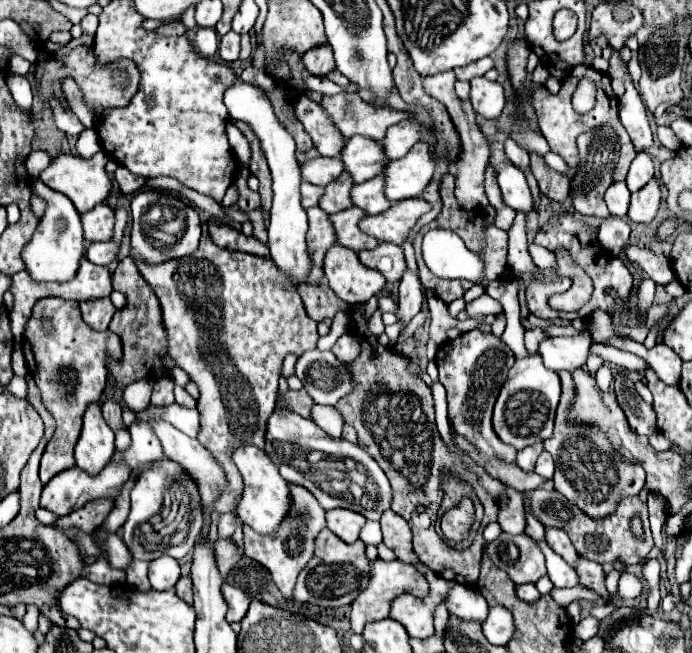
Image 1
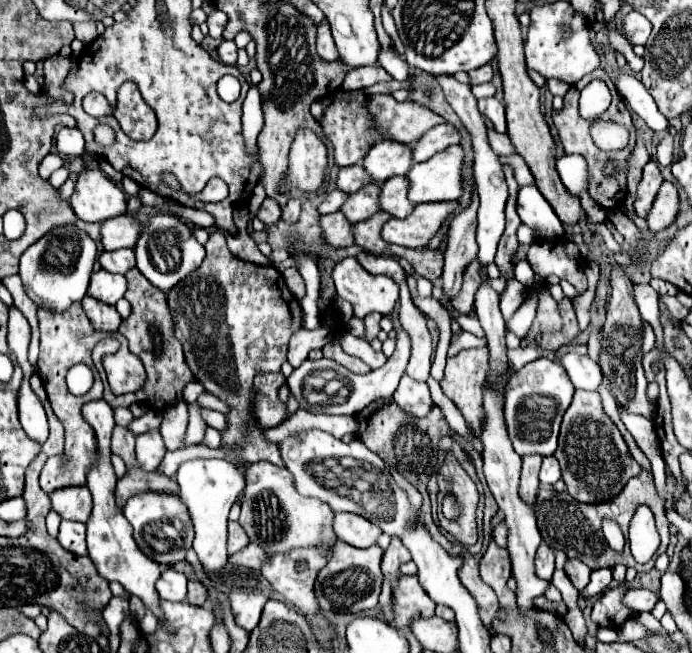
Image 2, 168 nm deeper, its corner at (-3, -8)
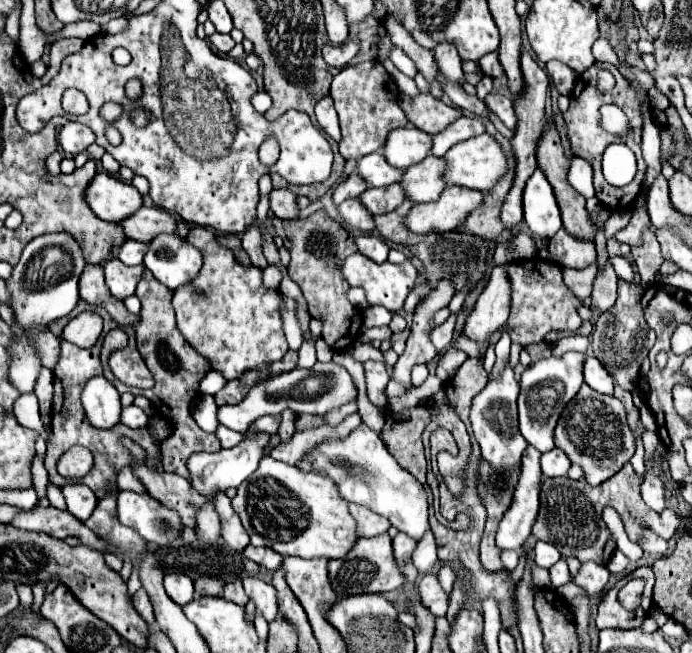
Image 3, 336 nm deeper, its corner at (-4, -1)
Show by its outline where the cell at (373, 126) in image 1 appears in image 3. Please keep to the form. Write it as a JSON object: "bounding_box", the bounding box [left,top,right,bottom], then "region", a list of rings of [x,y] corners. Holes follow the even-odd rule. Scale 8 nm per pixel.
{"bounding_box":[400,94,462,134],"region":[[[418,94],[418,96],[400,96],[400,106],[406,112],[408,120],[428,132],[428,134],[438,134],[446,126],[450,126],[456,118],[462,116],[462,110],[446,106],[442,100],[436,100],[432,94]]]}

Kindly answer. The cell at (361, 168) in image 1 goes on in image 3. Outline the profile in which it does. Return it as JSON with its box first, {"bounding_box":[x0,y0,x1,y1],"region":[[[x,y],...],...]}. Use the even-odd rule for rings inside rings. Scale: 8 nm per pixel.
{"bounding_box":[382,126,432,168],"region":[[[406,126],[392,130],[382,148],[386,160],[396,168],[408,168],[422,162],[432,150],[432,136],[416,130],[416,126]]]}

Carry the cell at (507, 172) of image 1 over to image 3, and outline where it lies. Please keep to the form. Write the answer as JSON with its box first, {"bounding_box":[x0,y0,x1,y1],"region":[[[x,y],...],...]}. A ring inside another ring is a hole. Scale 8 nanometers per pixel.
{"bounding_box":[524,168,562,240],"region":[[[540,168],[534,170],[524,188],[524,220],[528,228],[542,240],[550,240],[552,234],[562,228],[554,190]]]}

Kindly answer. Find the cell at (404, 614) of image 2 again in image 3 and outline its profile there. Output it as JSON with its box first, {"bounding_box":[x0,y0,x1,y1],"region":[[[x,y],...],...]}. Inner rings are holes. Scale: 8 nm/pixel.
{"bounding_box":[420,574,448,616],"region":[[[426,574],[420,580],[420,598],[422,598],[422,604],[434,616],[446,616],[446,610],[448,610],[448,594],[440,586],[436,574]]]}

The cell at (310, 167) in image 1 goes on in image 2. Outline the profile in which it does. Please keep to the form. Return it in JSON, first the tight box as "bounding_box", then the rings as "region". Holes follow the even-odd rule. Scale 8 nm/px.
{"bounding_box":[337,163,373,193],"region":[[[359,163],[351,165],[351,167],[341,167],[337,173],[337,189],[341,189],[343,193],[355,193],[359,191],[365,183],[373,183],[371,177],[361,169]]]}

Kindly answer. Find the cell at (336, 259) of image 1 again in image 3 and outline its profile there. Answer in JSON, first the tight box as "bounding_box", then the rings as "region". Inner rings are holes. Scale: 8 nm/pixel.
{"bounding_box":[342,252,418,312],"region":[[[356,252],[352,256],[348,256],[342,264],[342,274],[344,278],[348,280],[350,286],[360,286],[366,290],[366,296],[368,296],[368,302],[374,306],[374,304],[380,304],[384,306],[388,312],[398,312],[402,310],[404,306],[404,300],[406,296],[412,292],[414,284],[416,284],[416,276],[418,276],[418,270],[412,266],[410,260],[402,262],[402,264],[392,264],[392,262],[384,262],[384,264],[376,264],[372,262],[370,258],[366,258],[364,254]]]}

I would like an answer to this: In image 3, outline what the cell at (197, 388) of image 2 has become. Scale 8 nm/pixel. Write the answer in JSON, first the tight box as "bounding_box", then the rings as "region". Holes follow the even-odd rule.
{"bounding_box":[200,370,228,396],"region":[[[212,370],[212,372],[210,372],[208,376],[204,376],[204,380],[200,382],[200,392],[214,396],[216,392],[220,392],[220,390],[226,386],[226,382],[228,382],[228,380],[224,380],[218,370]]]}

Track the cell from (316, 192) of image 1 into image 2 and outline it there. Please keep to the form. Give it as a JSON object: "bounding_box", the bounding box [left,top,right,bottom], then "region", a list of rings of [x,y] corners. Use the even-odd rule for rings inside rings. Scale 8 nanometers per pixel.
{"bounding_box":[317,189,347,215],"region":[[[339,189],[329,191],[329,193],[325,195],[325,199],[323,199],[323,201],[319,203],[319,207],[317,207],[319,215],[327,215],[327,213],[339,211],[339,207],[345,203],[345,199],[347,199],[347,193],[343,193],[343,191],[339,191]]]}

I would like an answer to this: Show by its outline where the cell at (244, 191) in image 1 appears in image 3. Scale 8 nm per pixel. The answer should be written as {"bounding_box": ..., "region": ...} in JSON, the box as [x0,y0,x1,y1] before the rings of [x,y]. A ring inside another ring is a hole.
{"bounding_box":[270,188,298,220],"region":[[[282,188],[282,190],[272,190],[270,192],[270,208],[278,218],[284,220],[292,220],[298,218],[298,202],[296,202],[296,194]]]}

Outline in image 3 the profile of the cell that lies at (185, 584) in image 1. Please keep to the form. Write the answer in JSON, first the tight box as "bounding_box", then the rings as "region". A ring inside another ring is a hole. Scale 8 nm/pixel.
{"bounding_box":[194,578,224,596],"region":[[[198,578],[194,582],[196,586],[196,596],[222,596],[224,592],[224,582],[220,582],[218,578]]]}

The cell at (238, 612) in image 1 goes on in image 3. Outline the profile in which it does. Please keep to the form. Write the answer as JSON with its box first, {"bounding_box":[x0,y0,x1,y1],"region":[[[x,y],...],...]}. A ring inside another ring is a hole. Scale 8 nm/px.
{"bounding_box":[244,578,278,622],"region":[[[244,578],[244,588],[248,598],[256,602],[256,608],[264,614],[268,622],[278,618],[278,598],[276,598],[276,588],[272,584],[258,578]]]}

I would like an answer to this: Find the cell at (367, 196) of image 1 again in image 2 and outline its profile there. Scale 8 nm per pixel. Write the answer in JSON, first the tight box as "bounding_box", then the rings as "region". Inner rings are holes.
{"bounding_box":[379,177,413,219],"region":[[[391,177],[381,185],[379,207],[391,217],[403,219],[413,211],[413,203],[407,199],[407,179],[405,177]]]}

